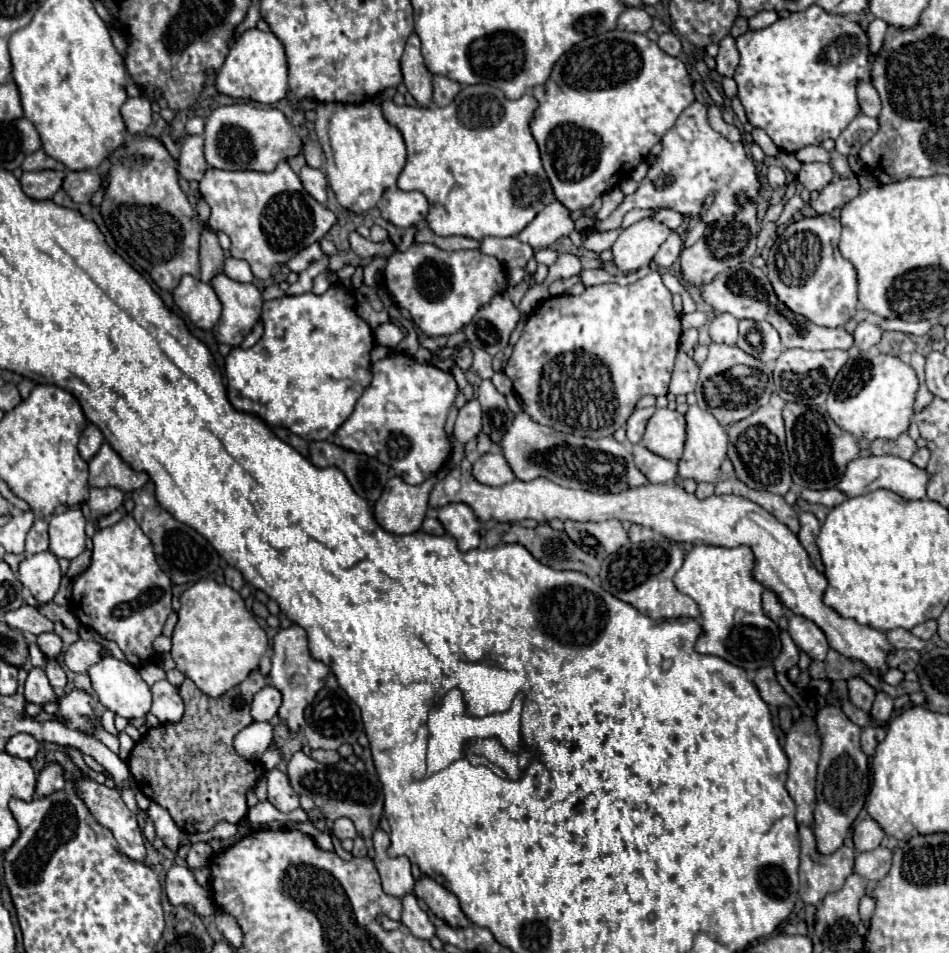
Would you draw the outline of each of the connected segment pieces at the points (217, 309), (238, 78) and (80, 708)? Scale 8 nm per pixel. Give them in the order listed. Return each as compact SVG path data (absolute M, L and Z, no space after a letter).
M182 276L174 290L174 304L200 330L212 330L222 312L222 304L214 288L194 276Z
M258 28L246 30L230 48L224 64L216 76L216 90L230 98L254 100L260 104L274 104L288 92L288 64L282 42L272 32Z
M72 690L58 700L58 712L54 714L70 730L80 730L84 734L94 734L100 726L100 716L96 714L98 700L84 690Z

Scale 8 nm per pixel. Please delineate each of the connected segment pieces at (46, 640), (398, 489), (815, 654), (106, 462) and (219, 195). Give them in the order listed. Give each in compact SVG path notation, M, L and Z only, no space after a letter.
M54 632L40 634L40 636L36 638L36 644L38 644L38 648L42 650L42 654L44 654L46 658L50 658L50 660L56 660L56 658L62 656L62 640L60 640L60 636L54 634Z
M398 476L390 478L380 500L374 504L374 520L392 534L418 532L428 510L430 490L436 480L438 478L432 476L424 484L410 486Z
M788 614L788 632L794 640L794 644L804 650L812 660L824 660L828 652L828 640L816 624L812 624L804 616L790 616Z
M102 444L98 454L90 460L90 476L88 484L96 488L116 486L122 492L132 492L142 488L148 482L146 472L132 470L112 448L110 444Z
M288 162L278 164L276 172L228 172L208 168L200 180L200 192L210 206L208 224L230 236L230 254L246 260L258 280L272 278L290 258L306 246L322 240L336 224L334 212L316 202L302 186Z

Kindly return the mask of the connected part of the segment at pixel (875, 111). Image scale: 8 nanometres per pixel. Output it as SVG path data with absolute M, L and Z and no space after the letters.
M860 80L856 84L856 94L858 94L858 102L860 102L860 108L866 116L872 116L876 118L880 114L880 98L878 98L878 92L876 88L872 86L872 82L864 82Z

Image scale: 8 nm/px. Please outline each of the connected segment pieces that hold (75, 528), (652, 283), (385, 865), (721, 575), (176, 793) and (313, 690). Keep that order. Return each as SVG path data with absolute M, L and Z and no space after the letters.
M70 508L68 512L54 514L48 522L48 538L50 552L56 558L76 558L84 552L84 514L78 508Z
M650 270L634 284L600 284L580 296L552 296L532 310L518 344L504 368L512 380L524 412L538 424L558 432L604 438L612 436L630 418L636 402L646 396L664 396L680 340L680 318L672 308L672 294L658 270Z
M378 828L374 832L374 862L378 868L378 874L382 878L382 888L386 894L394 898L404 898L406 894L414 892L414 878L410 872L410 860L406 856L400 858L390 858L388 848L390 848L390 836Z
M696 544L684 558L684 566L674 576L674 586L696 600L702 612L702 634L696 652L712 654L740 668L762 668L774 662L780 652L780 630L764 616L760 594L762 584L752 578L754 554L748 546L720 548Z
M252 670L244 682L222 698L210 698L186 678L178 688L186 704L182 720L150 728L134 746L128 758L128 768L132 766L132 776L138 788L152 802L166 808L180 830L196 834L210 830L222 820L238 824L246 818L246 792L256 786L262 768L254 762L240 760L232 748L232 738L236 732L252 724L250 702L264 686L266 676L260 670Z
M292 624L286 630L280 630L274 636L274 646L272 646L272 670L270 670L270 682L274 688L282 692L282 706L278 710L278 716L284 720L286 728L290 732L298 732L300 726L304 724L304 708L314 700L320 688L324 688L326 678L330 674L330 668L322 664L320 660L314 660L308 650L308 640L304 628Z

